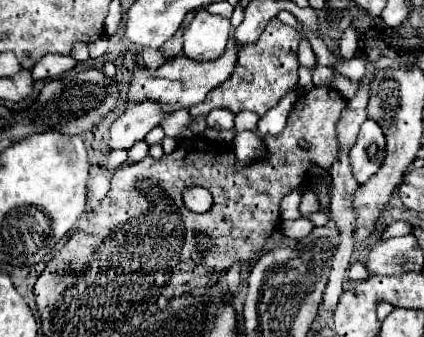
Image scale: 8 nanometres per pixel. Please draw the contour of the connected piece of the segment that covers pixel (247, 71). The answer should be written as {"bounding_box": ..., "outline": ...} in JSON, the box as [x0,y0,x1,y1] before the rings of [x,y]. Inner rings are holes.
{"bounding_box":[189,19,301,117],"outline":[[[271,19],[259,37],[257,43],[243,45],[237,57],[235,75],[207,95],[203,103],[197,103],[189,109],[191,117],[207,117],[213,109],[229,109],[233,115],[241,111],[253,111],[263,117],[271,107],[275,107],[283,95],[297,87],[297,45],[301,35],[289,25],[283,25],[279,19]]]}

